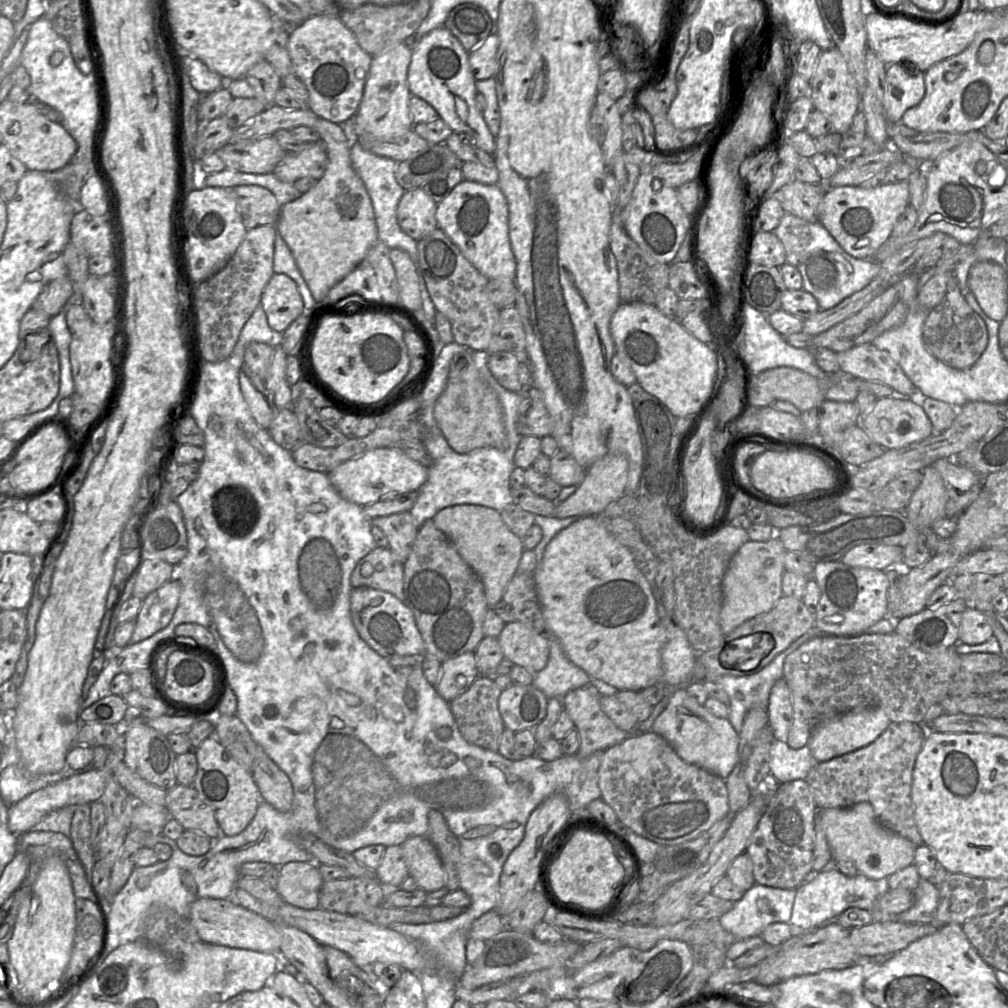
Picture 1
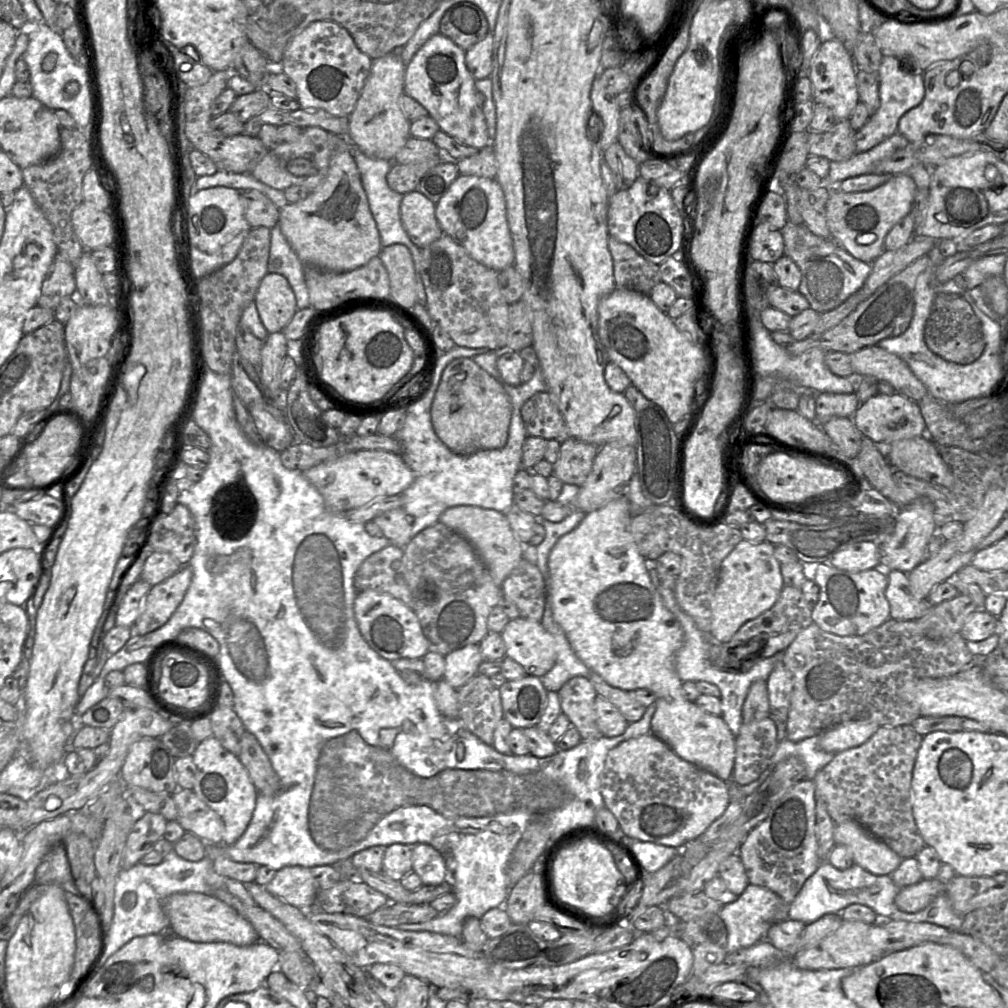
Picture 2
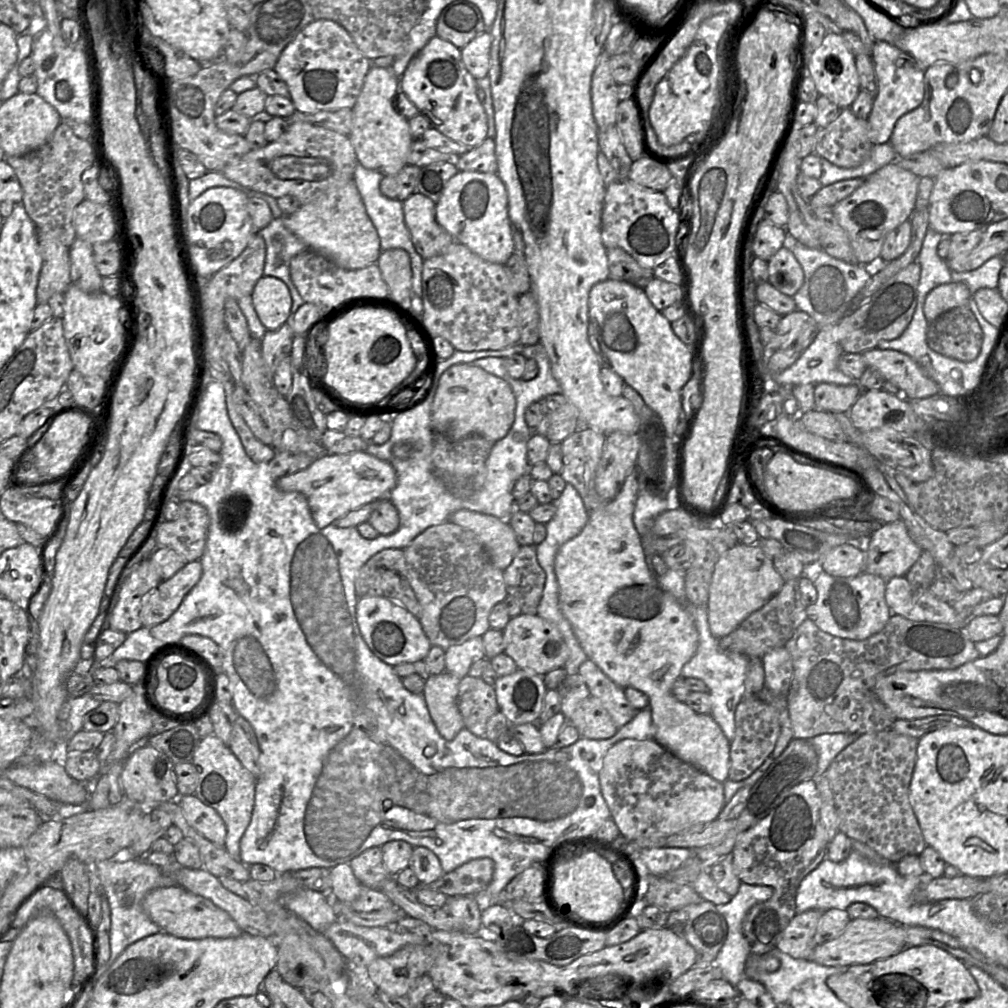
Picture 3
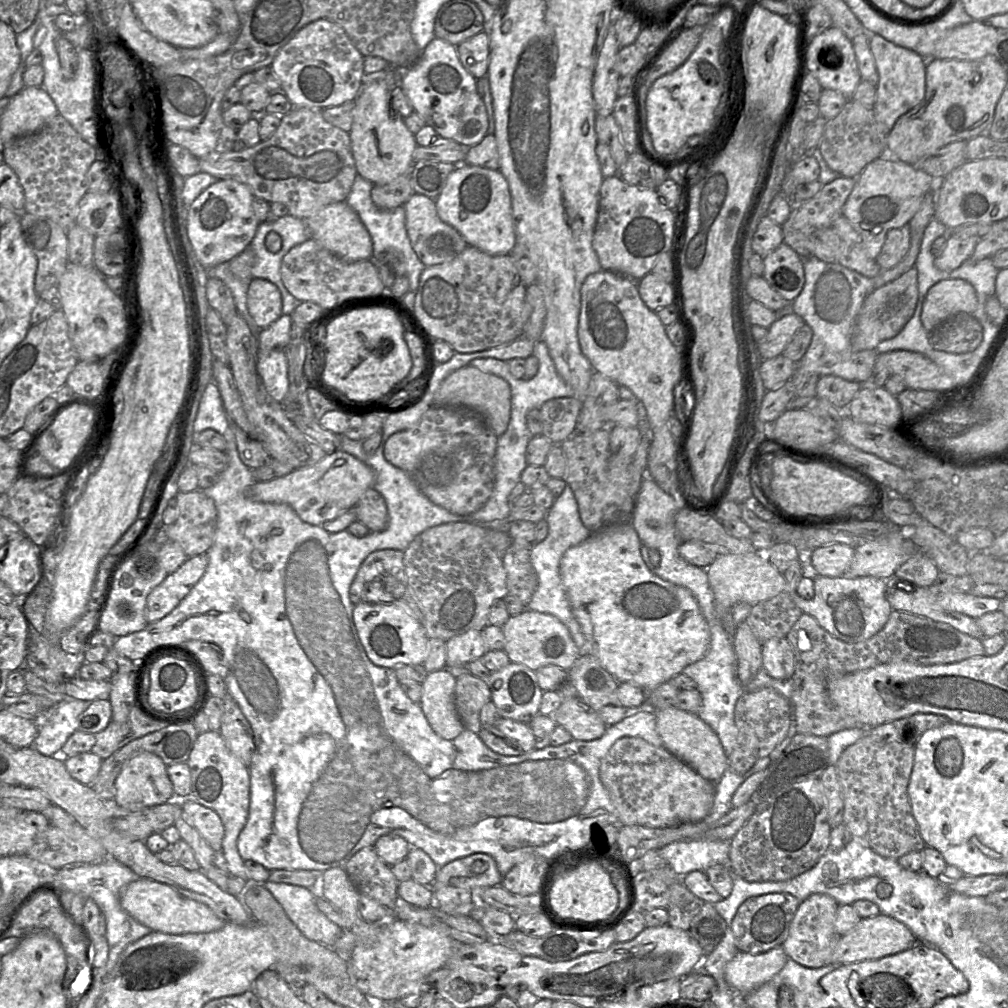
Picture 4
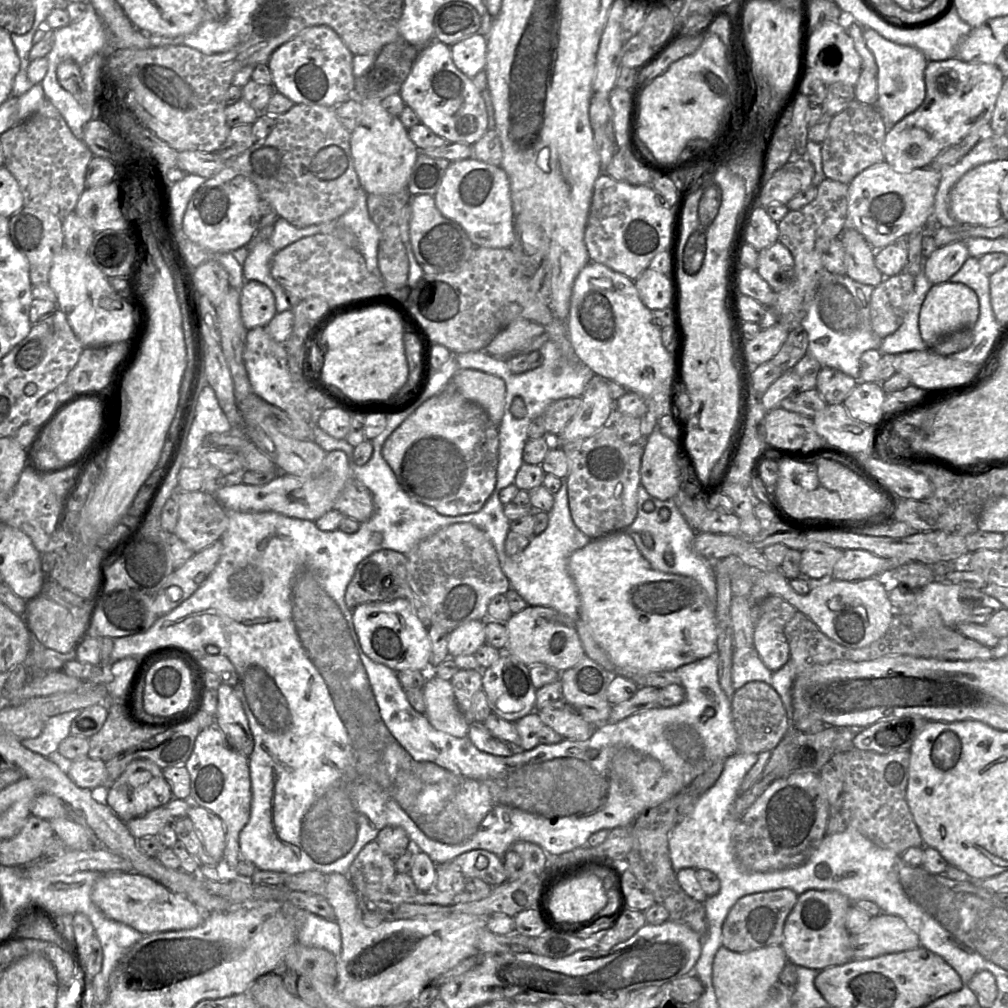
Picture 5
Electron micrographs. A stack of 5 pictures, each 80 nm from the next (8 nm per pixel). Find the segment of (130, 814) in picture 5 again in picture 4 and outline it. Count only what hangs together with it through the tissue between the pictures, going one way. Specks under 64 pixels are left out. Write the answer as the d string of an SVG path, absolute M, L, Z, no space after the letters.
M143 752L127 761L115 780L114 802L128 810L148 809L175 799L167 765L154 753Z

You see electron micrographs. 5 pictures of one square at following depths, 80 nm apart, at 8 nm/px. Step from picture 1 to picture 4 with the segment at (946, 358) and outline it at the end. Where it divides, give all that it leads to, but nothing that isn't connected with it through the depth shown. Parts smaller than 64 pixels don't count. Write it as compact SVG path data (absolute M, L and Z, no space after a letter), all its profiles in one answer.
M965 312L948 318L928 333L930 344L935 350L953 354L974 351L983 338L978 320Z

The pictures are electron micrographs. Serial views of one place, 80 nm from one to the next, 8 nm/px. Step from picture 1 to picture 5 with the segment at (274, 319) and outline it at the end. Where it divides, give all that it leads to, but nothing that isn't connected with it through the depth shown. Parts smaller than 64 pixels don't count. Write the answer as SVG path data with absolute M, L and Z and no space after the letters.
M257 280L245 282L240 290L239 303L241 319L248 330L265 327L277 314L273 292Z

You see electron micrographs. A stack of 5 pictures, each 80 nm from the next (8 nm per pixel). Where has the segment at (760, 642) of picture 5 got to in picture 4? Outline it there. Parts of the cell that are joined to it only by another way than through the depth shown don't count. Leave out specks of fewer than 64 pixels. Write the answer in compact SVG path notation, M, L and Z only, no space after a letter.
M773 638L762 644L762 668L773 678L790 679L794 673L794 654L787 638Z

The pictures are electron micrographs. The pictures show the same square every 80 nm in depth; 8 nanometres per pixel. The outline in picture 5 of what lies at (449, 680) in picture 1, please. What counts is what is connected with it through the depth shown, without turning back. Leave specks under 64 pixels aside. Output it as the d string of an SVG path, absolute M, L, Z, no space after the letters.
M470 621L450 632L448 655L474 655L486 643L486 621Z

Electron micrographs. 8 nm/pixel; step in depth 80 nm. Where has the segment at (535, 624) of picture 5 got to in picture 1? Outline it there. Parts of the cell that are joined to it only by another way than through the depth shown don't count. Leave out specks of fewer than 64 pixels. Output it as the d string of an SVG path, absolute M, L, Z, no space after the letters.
M520 621L507 623L498 637L504 658L533 673L544 669L550 656L550 637Z

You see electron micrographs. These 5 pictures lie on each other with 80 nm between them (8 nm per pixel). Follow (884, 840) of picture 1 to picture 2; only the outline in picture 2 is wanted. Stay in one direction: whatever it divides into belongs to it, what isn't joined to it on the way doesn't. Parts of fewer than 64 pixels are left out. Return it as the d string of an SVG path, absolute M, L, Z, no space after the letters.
M854 820L835 824L833 836L835 844L849 848L855 864L874 875L891 875L903 860Z

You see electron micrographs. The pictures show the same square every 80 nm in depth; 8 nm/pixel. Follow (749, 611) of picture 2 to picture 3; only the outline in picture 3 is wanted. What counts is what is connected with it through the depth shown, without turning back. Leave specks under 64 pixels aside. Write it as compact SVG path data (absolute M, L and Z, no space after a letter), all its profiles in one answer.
M738 542L720 557L713 571L708 599L708 625L713 636L722 638L732 633L748 616L762 608L776 595L784 582L775 569L772 558L764 553L758 543L746 545Z

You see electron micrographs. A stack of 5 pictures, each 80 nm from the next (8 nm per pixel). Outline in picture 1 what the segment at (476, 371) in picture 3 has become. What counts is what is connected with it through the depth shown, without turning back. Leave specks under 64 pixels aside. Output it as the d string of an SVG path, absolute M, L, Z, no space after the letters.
M464 350L452 358L446 387L434 404L434 419L456 453L467 454L483 447L506 450L509 442L504 408L496 392L477 369L472 352Z

